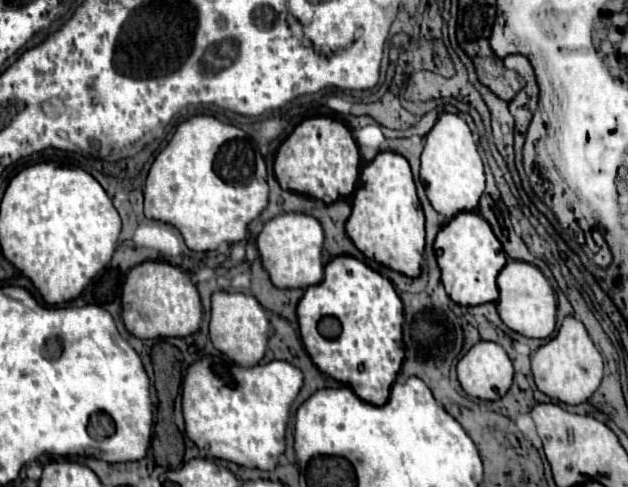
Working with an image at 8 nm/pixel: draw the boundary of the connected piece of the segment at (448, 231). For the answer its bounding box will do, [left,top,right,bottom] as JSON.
[434,211,506,305]

